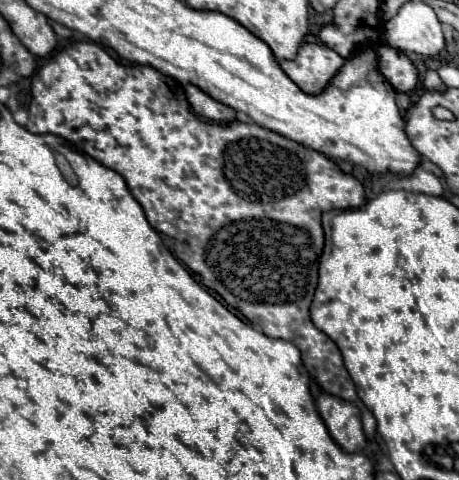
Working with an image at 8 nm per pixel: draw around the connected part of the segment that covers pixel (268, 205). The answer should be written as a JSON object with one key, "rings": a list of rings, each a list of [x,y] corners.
{"rings":[[[79,41],[79,43],[73,43],[73,45],[67,45],[65,49],[61,49],[55,57],[51,57],[31,79],[31,103],[29,103],[29,121],[25,125],[31,133],[53,133],[53,135],[59,135],[63,137],[65,141],[73,143],[81,153],[87,153],[89,157],[93,157],[95,161],[103,163],[105,167],[113,169],[115,173],[119,173],[131,195],[135,197],[135,201],[143,207],[145,211],[145,217],[149,221],[149,225],[159,231],[159,233],[165,233],[169,237],[175,239],[175,255],[177,259],[181,259],[193,273],[201,275],[203,279],[203,285],[209,287],[211,291],[219,293],[227,305],[231,305],[233,309],[237,309],[239,313],[243,313],[257,329],[261,329],[265,335],[269,337],[279,337],[279,339],[285,339],[285,341],[291,341],[299,351],[301,351],[301,359],[303,359],[303,365],[305,369],[311,373],[311,377],[315,381],[319,381],[321,389],[327,391],[327,393],[333,393],[349,403],[353,403],[355,407],[361,409],[363,413],[363,431],[367,437],[373,437],[375,435],[375,417],[373,413],[363,405],[363,401],[359,401],[357,397],[357,389],[343,365],[343,357],[341,357],[341,351],[339,347],[323,333],[319,331],[313,323],[311,323],[311,317],[309,317],[309,305],[311,305],[311,299],[313,299],[313,293],[315,293],[315,287],[317,287],[317,265],[319,265],[319,255],[323,251],[323,227],[321,227],[321,213],[323,211],[331,211],[331,209],[359,209],[363,203],[365,203],[365,191],[363,191],[363,185],[343,173],[341,169],[337,169],[337,165],[333,167],[333,161],[327,159],[325,155],[301,145],[301,143],[295,143],[295,141],[289,141],[273,131],[265,131],[263,127],[257,127],[253,123],[241,123],[241,121],[233,121],[229,125],[217,125],[217,123],[207,123],[207,121],[201,121],[199,117],[195,117],[191,113],[191,109],[177,101],[173,97],[173,91],[169,89],[167,85],[167,77],[161,75],[159,71],[155,71],[153,67],[147,67],[147,65],[121,65],[117,63],[101,45],[97,43],[91,43],[91,41]]]}

